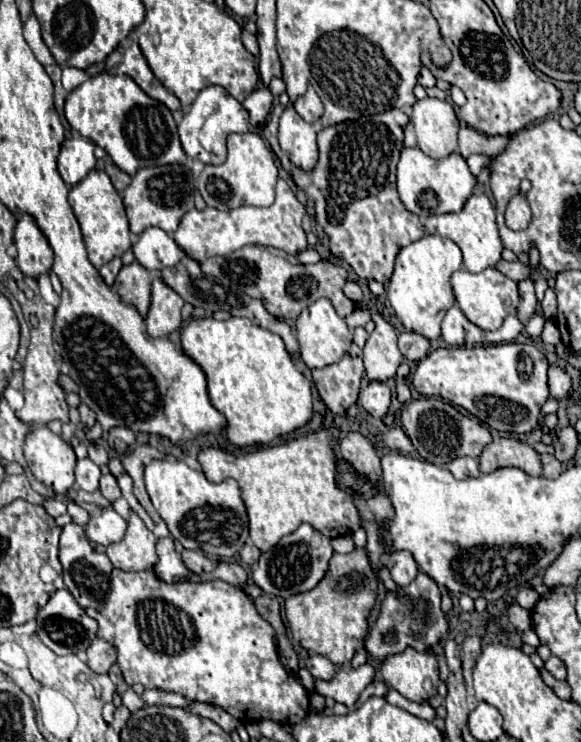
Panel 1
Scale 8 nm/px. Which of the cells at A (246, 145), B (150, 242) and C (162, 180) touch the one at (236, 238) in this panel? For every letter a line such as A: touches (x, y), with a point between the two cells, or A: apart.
A: touches (246, 205)
B: touches (179, 245)
C: touches (181, 220)

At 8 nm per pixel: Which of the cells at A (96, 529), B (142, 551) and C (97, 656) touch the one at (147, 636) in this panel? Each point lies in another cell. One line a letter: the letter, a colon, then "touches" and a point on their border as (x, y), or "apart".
A: touches (86, 535)
B: touches (124, 569)
C: touches (112, 644)

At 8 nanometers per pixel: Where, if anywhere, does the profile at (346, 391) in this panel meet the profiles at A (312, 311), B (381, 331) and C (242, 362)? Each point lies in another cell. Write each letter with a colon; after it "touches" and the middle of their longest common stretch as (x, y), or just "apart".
A: touches (329, 365)
B: touches (363, 364)
C: touches (312, 385)

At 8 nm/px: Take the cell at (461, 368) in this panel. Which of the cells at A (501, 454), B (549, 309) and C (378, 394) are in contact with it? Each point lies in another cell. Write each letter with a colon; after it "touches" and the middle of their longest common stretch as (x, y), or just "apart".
A: touches (511, 435)
B: apart
C: apart

